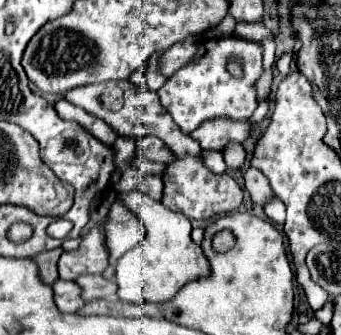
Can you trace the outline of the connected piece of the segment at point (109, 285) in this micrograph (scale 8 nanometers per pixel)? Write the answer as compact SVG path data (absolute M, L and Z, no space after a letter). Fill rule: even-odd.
M82 275L82 277L76 279L76 283L80 285L82 299L86 303L94 301L94 299L100 299L100 297L114 295L114 283L104 279L102 275Z

